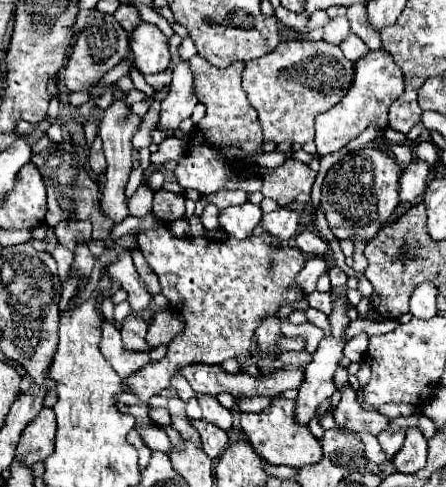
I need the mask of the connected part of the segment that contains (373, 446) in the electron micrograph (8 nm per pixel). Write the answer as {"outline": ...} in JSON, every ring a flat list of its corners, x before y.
{"outline":[[366,432,358,433,357,435,364,445,365,457,369,461,375,462,378,465,390,461,390,459,388,459,388,457,382,451,375,436]]}

